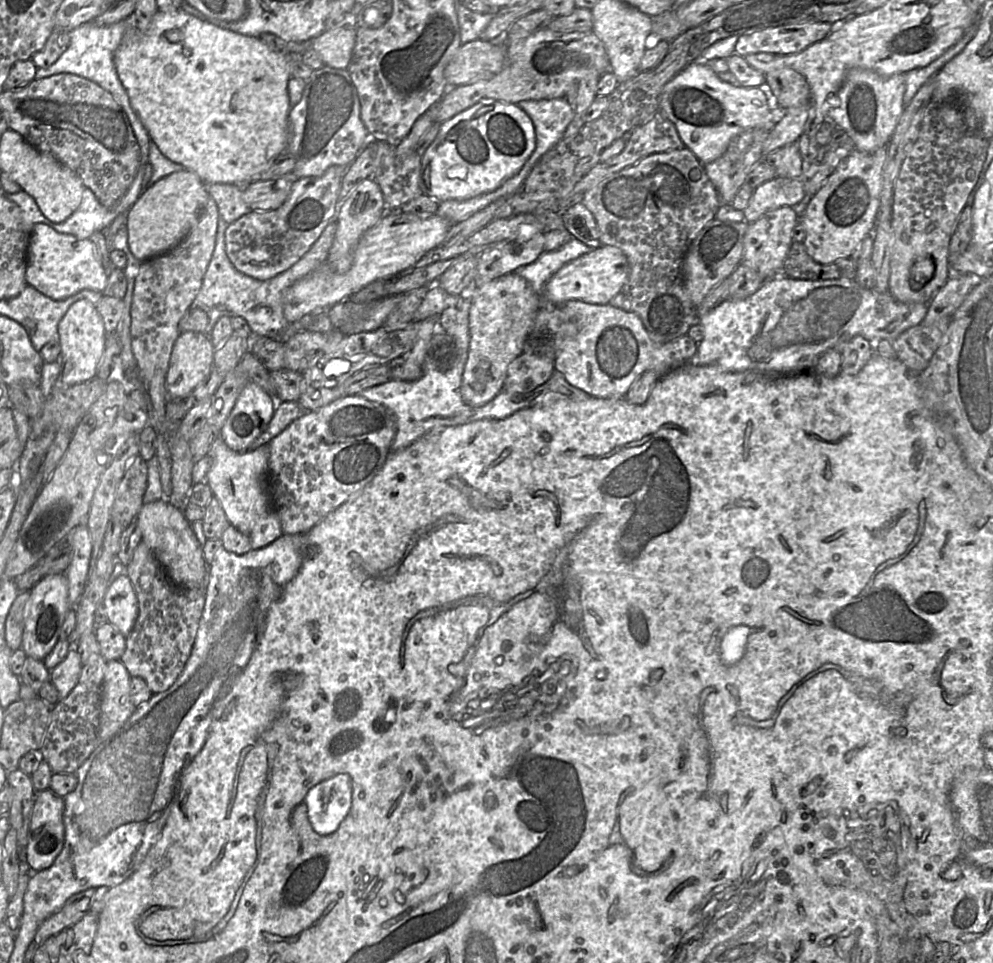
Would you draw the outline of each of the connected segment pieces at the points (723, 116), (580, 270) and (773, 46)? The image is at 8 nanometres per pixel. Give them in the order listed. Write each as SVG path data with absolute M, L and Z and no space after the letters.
M697 61L690 63L663 87L659 111L673 122L685 146L703 164L723 156L735 136L757 127L773 129L783 117L783 109L765 87L734 86Z
M601 245L593 248L559 269L545 284L541 298L546 304L558 305L568 300L607 304L622 291L629 276L627 257L617 247Z
M801 22L766 28L740 35L734 50L742 57L759 52L790 55L828 37L831 27L827 22Z

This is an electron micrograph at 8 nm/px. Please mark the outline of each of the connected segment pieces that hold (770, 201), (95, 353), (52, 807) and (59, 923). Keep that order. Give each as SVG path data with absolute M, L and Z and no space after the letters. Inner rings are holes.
M776 177L754 189L747 207L743 210L745 221L755 222L765 213L798 204L805 196L801 179Z
M87 299L73 303L58 324L61 348L61 380L66 385L87 382L96 377L105 348L106 331L95 305Z
M49 788L37 791L31 813L26 863L31 872L49 868L65 844L64 797Z
M97 887L84 889L72 895L62 908L48 917L37 929L33 943L37 946L49 937L75 924L88 911Z

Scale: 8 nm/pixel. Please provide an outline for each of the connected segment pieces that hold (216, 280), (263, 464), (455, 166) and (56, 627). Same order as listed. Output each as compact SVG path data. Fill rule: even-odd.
M219 216L215 249L200 291L191 306L206 312L209 322L205 334L208 336L222 316L244 318L249 324L252 336L278 335L289 325L283 315L284 294L295 281L310 274L326 261L337 229L336 217L331 219L310 250L296 264L285 272L263 281L241 273L229 260L225 249L225 231L228 226L229 223Z
M219 435L214 439L208 457L212 464L205 482L219 500L230 525L249 537L252 549L268 546L282 536L281 522L272 507L268 491L268 444L246 452L236 452Z
M498 100L480 101L440 125L436 138L422 156L423 193L440 203L445 200L466 200L492 192L522 169L535 147L534 124L517 104Z
M64 573L46 575L29 590L29 598L24 608L21 644L27 657L44 660L58 641L62 623L69 609L68 581Z

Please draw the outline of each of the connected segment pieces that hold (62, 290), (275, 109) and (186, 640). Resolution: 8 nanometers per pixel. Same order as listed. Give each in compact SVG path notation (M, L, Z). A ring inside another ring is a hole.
M35 224L28 244L25 279L28 286L52 300L61 301L85 289L103 293L108 273L90 238L78 239L59 233L47 224Z
M158 10L155 15L153 16L149 27L146 31L140 31L137 27L131 26L126 33L123 35L120 45L114 52L113 61L117 70L118 77L123 84L127 94L129 96L130 104L133 110L137 113L139 119L141 120L142 124L144 125L145 129L147 130L150 140L154 142L161 153L167 157L172 162L181 164L184 168L193 171L196 173L204 182L205 184L213 184L213 183L225 183L225 184L234 184L238 186L245 186L254 181L254 177L264 171L278 155L282 154L286 151L287 143L288 143L288 114L290 109L292 108L289 103L289 96L287 85L288 81L291 77L291 73L289 70L287 56L289 53L282 53L280 51L275 51L269 48L264 42L262 42L259 37L253 37L248 35L243 35L237 32L234 32L229 29L221 28L217 25L209 23L208 21L201 20L191 14L183 10L179 10L173 13L167 13Z
M141 541L127 565L126 575L131 580L138 601L138 616L132 631L126 636L126 648L120 661L131 677L144 679L153 694L168 690L182 673L196 638L199 621L206 600L206 589L185 590L177 587L146 543Z

